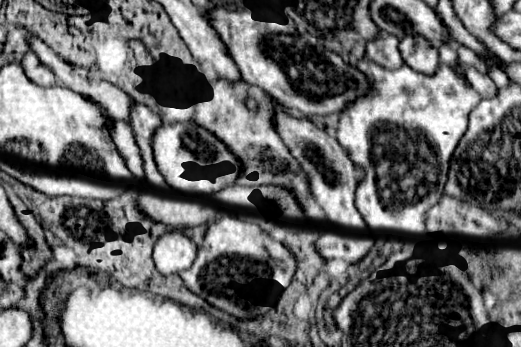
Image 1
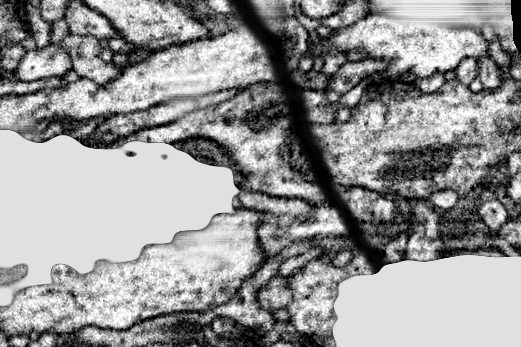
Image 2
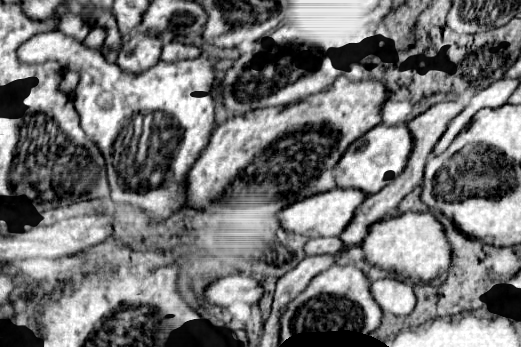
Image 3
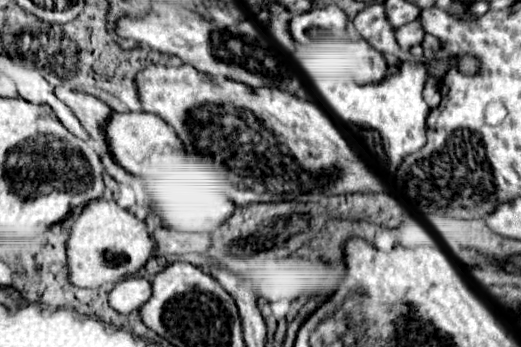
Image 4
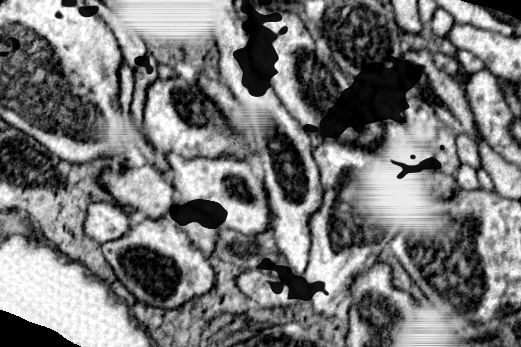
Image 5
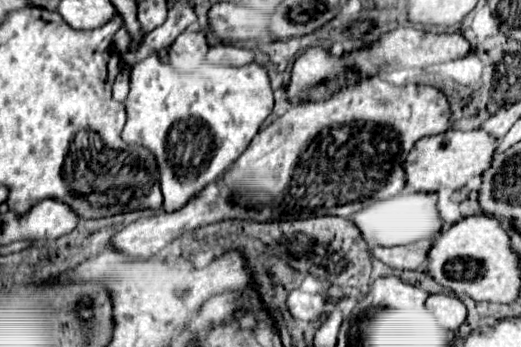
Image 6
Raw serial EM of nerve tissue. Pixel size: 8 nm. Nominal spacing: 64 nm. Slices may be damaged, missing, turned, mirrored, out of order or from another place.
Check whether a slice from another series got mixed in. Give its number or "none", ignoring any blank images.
2

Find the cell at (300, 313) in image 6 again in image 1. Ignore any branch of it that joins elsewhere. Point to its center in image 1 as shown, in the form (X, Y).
(334, 245)

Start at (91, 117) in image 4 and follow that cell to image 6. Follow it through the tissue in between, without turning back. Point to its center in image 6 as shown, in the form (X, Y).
(498, 126)

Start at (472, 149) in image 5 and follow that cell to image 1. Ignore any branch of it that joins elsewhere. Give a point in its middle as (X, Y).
(469, 57)

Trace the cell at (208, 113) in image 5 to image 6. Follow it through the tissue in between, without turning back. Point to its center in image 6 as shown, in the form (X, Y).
(447, 162)

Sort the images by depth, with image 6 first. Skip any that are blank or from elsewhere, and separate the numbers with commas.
6, 4, 3, 1, 5

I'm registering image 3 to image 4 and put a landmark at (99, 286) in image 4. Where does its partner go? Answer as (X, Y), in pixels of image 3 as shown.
(427, 292)

